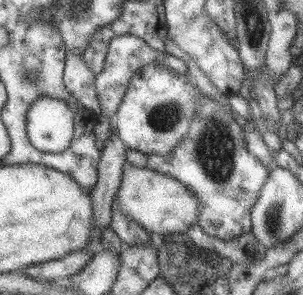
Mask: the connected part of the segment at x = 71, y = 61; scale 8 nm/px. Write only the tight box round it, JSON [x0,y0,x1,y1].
[63,54,101,116]

